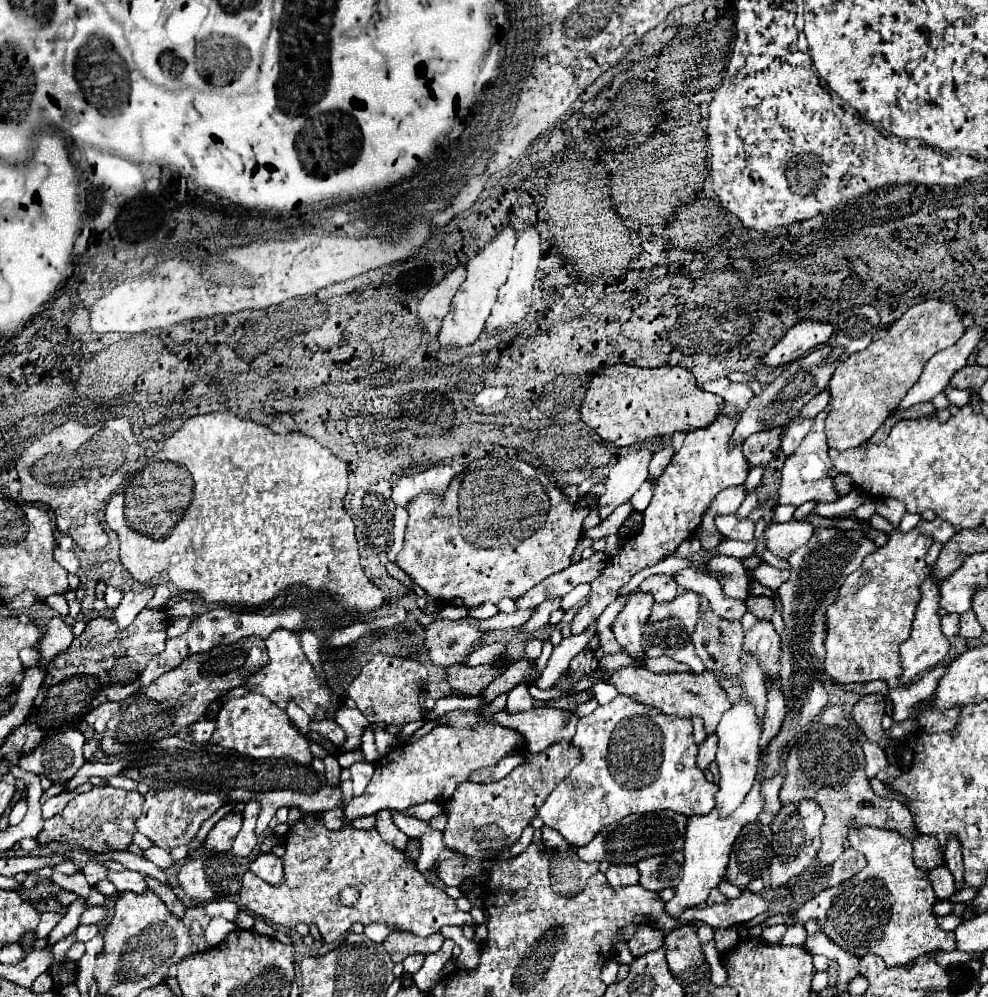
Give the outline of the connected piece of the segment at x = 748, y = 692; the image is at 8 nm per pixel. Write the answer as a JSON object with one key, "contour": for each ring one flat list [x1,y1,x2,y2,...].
{"contour":[[711,610,703,614,697,620,697,628,691,636,691,642,703,660,707,670,723,670,725,678,721,680,721,686,725,688,729,700,735,704,735,700,749,700,755,706,757,718,761,718,761,724,765,722,765,708,767,708,767,688,765,688,765,676,757,666,757,658,743,654,743,626,741,622,725,622]]}

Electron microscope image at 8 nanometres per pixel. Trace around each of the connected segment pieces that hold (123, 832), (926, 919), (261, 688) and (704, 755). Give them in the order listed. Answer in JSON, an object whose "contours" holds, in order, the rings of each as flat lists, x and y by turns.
{"contours":[[[93,788,91,792,77,794,67,808,45,820,45,828,37,836,41,844,51,840,61,840,67,844,79,844,85,848,91,848,93,852,101,854,101,846,109,846,111,850,125,850,131,844,131,836,135,832,135,820,141,814,143,796,139,792,127,792,117,788]],[[857,828,857,830,849,830,849,842,855,850,859,850,865,858,867,858,867,866,853,876,849,882,839,884,835,888,825,888,821,890,817,896,813,896,811,900,807,900,801,908,797,908,793,914,777,914,767,918,765,922,749,928,749,938,759,938,761,930,765,930,767,926,775,926,775,924,789,924,789,920,793,918,795,924,805,924,807,920,817,920,817,924,821,926,821,932,833,940,839,948,843,948,845,952,853,954,853,956,865,956,865,954,875,954,879,958,883,958,885,964,889,964,891,968,901,966,905,962,909,962,911,958,917,958,925,952,931,950,955,950,955,934,947,932,943,928,939,928,937,924,937,916,933,912,933,906,937,902,937,894,933,892,933,886,929,884,929,870,917,868,915,860,913,860,913,842,905,840,899,832,893,830,879,830,879,828]],[[279,628,265,640,265,646,267,646,267,652,269,652,269,662,263,670,259,670,257,674,253,674,247,680,247,686,255,688,255,692,267,696,269,700,273,700,281,708,285,708,285,704,289,700,295,700,309,716,315,714,317,706,329,708,329,704,331,704,329,686,325,682,321,682,317,678,317,674,313,672,313,666,307,660,305,652,301,650,301,644,299,644,299,638,297,638,295,632]],[[716,734,707,736,705,742,701,745,701,748,699,748,699,756,697,756,697,766,699,766,701,770,707,770,709,762,716,756,717,748,718,738]]]}

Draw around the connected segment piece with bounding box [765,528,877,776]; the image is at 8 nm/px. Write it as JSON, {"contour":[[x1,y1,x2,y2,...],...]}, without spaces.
{"contour":[[815,528,811,540,797,548,789,556,791,576,777,590,781,596,781,614,785,630,781,634,781,690,787,702,787,714,781,732,767,748,767,776,773,776,781,768,781,754,785,746,793,744,797,732,801,732,827,704,827,692,823,688,823,658,825,658,825,610,835,600,839,586,845,578,857,570,863,558,877,550,877,544,859,530]]}

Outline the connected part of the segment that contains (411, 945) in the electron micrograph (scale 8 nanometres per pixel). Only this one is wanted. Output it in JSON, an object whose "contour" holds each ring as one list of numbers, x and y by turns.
{"contour":[[391,932,383,940,383,948,391,954,393,962,403,962,409,954,433,954,441,948,443,944,443,934,435,932,433,936,427,938,417,938,407,932]]}

